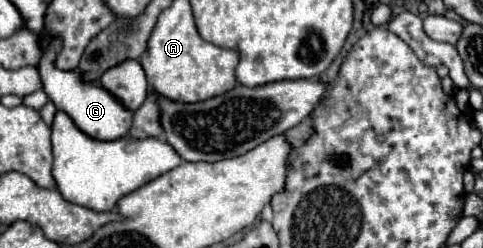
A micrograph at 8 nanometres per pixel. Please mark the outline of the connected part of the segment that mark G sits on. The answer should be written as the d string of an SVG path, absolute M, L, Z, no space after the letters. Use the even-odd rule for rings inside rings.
M43 33L41 41L45 41L45 47L43 47L43 59L37 69L43 79L43 91L55 103L55 107L65 111L73 119L73 123L93 139L113 141L125 137L129 133L133 113L129 113L129 109L125 109L125 105L121 105L121 101L117 101L117 97L113 97L107 89L101 89L99 83L89 85L89 81L81 81L79 69L63 71L57 69L57 65L53 65L53 57L57 57L57 49L59 49L59 37L49 37L49 33Z

